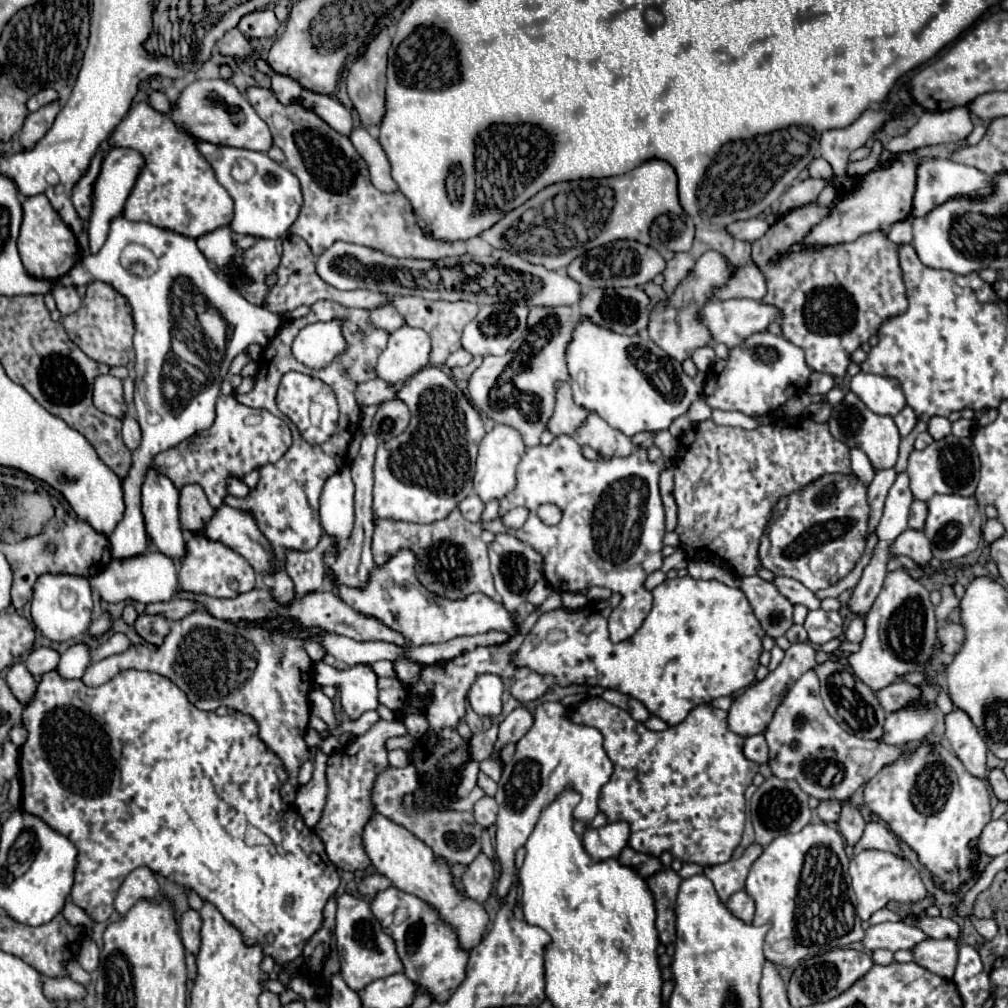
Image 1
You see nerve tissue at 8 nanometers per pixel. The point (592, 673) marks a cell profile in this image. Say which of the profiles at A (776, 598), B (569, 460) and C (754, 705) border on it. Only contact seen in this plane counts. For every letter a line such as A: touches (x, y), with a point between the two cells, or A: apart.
A: touches (753, 610)
B: touches (638, 627)
C: touches (746, 688)

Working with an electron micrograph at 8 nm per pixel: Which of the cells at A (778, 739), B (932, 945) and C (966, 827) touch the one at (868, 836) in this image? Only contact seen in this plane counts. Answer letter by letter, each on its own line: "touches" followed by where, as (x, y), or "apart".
A: apart
B: apart
C: touches (887, 826)

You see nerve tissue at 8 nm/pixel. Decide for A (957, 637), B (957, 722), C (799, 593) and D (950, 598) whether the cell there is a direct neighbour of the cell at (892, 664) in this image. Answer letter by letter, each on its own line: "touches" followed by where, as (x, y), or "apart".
A: touches (936, 633)
B: apart
C: apart
D: touches (935, 616)

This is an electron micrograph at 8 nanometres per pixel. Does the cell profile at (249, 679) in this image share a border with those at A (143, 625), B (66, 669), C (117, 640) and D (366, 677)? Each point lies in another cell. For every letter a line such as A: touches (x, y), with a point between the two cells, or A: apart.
A: touches (165, 636)
B: touches (85, 670)
C: touches (112, 655)
D: touches (313, 673)

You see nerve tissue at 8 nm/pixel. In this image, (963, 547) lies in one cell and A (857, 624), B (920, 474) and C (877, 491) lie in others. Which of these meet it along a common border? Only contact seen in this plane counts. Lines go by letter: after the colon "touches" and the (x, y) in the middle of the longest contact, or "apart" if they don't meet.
A: apart
B: touches (949, 494)
C: apart

